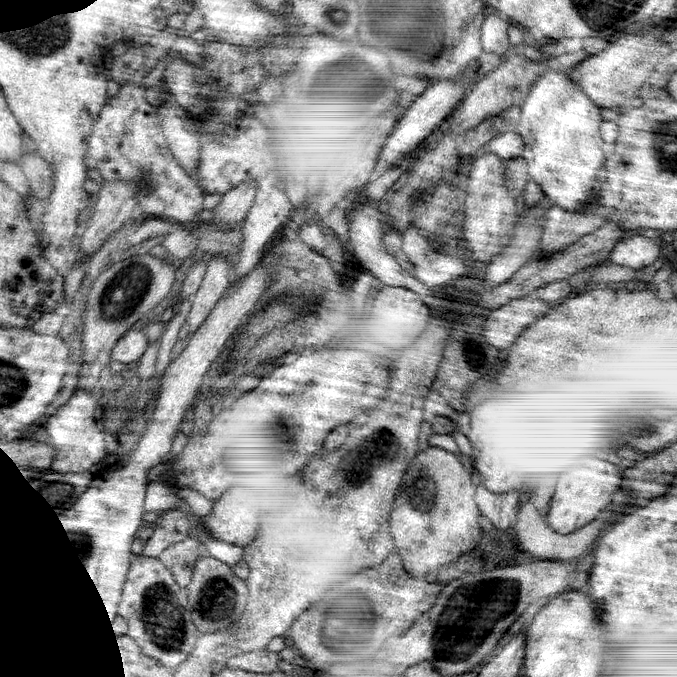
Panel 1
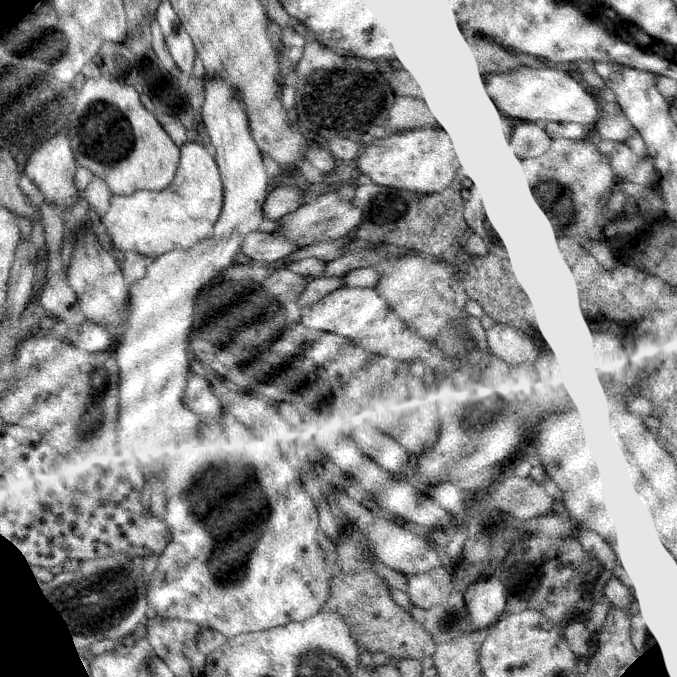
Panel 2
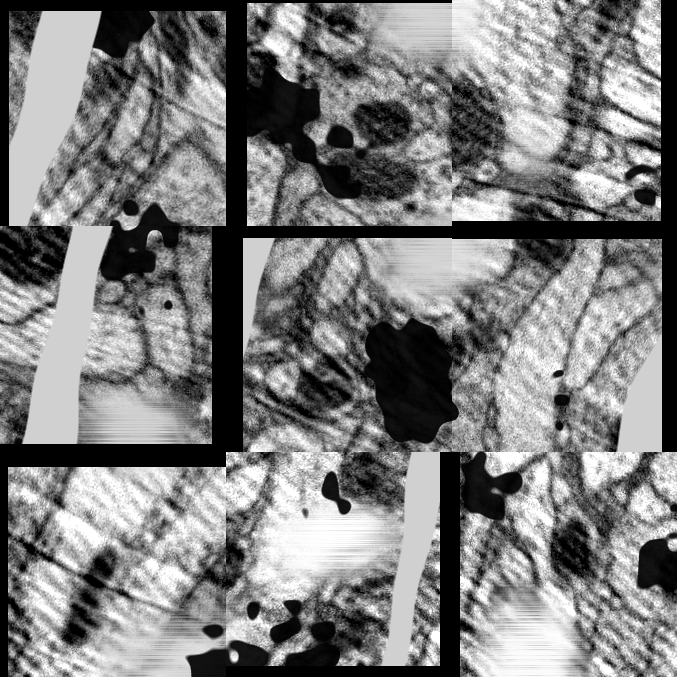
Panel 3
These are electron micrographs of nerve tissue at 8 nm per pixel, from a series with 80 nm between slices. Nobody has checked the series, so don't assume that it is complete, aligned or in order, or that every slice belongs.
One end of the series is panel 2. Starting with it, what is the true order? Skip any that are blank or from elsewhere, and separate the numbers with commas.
2, 3, 1

